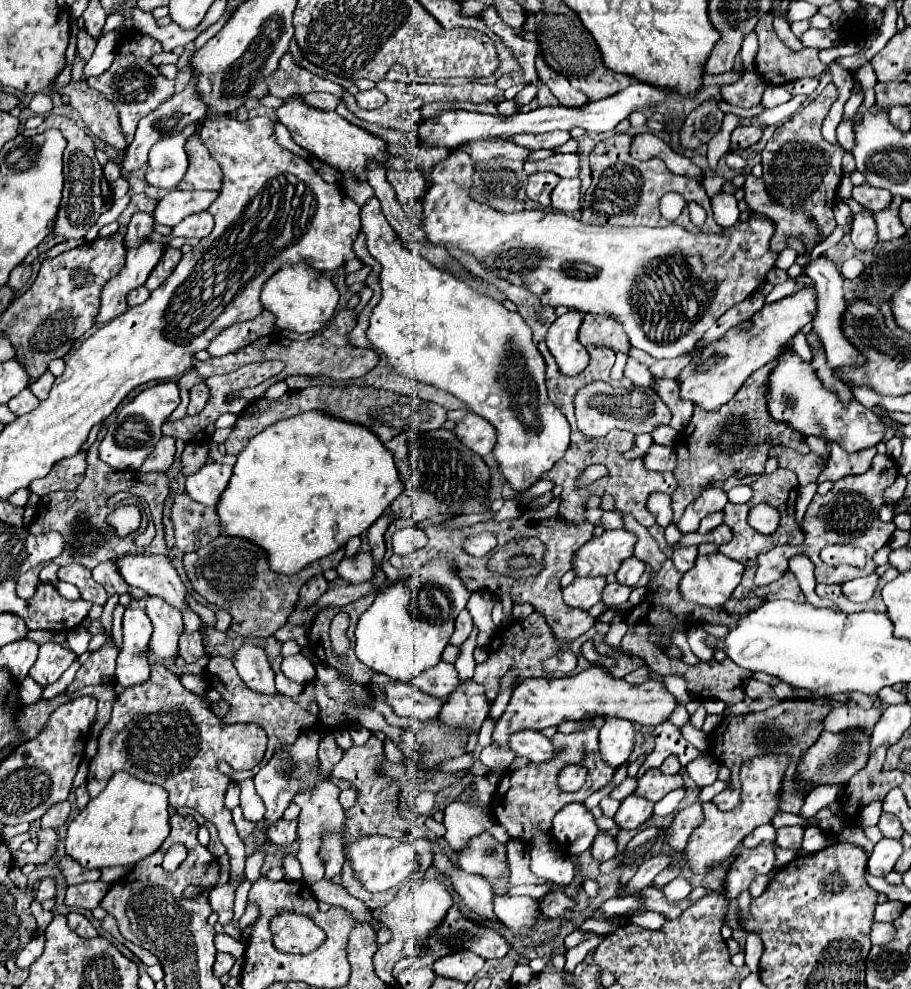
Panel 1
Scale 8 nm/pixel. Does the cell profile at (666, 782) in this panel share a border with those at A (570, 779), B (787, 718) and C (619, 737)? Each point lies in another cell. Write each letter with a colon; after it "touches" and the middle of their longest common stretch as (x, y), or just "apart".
A: apart
B: apart
C: apart

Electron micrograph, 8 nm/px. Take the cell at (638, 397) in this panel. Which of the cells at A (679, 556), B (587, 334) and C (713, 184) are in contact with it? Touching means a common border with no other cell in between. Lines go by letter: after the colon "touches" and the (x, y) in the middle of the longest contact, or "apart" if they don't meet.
A: apart
B: apart
C: apart

